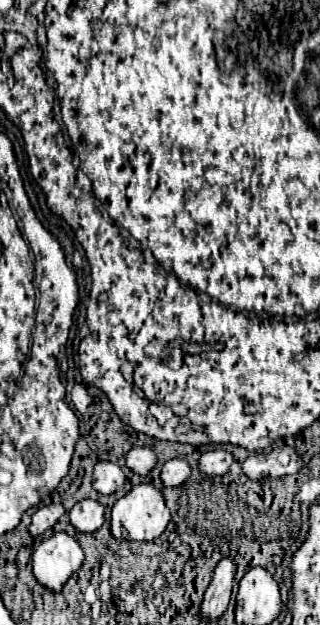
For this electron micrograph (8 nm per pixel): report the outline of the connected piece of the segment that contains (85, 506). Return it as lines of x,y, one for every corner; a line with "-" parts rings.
84,499
76,503
70,511
70,523
84,533
98,531
104,525
104,505
94,499

